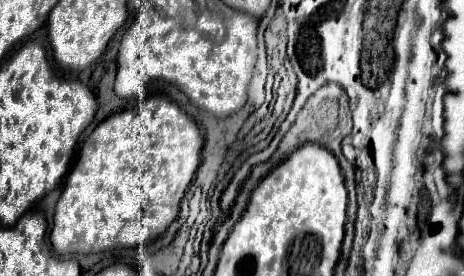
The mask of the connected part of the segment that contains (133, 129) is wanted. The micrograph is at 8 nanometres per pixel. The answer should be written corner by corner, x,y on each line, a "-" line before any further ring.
153,96
139,110
123,110
123,112
115,112
109,118
105,118
89,134
89,138
83,142
79,160
73,166
73,170
69,172
69,184
65,180
65,190
63,190
59,202
57,202
57,210
55,210
55,218
53,218
53,230
51,230
51,236
49,236
53,250
57,254
61,254
61,256
65,256
65,254
77,254
77,252
81,252
81,254
93,254
93,252
103,252
103,250
117,248
117,246
136,248
157,240
169,228
169,224
179,216
179,204
181,204
181,198
185,196
185,192
187,192
187,188
189,188
189,184
191,184
191,180
195,176
195,170
199,166
201,148
203,148
203,136
201,136
197,124
167,96

